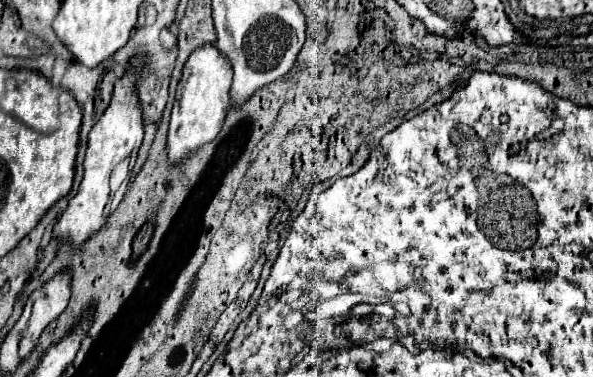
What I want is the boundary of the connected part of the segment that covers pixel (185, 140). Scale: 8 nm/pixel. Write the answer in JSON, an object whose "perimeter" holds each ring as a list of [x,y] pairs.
{"perimeter":[[[214,42],[202,44],[202,48],[196,48],[190,54],[182,70],[170,118],[168,158],[172,164],[182,162],[192,150],[198,150],[200,146],[208,144],[218,136],[230,106],[230,84],[232,84],[232,68],[226,56],[218,52],[218,46]]]}

